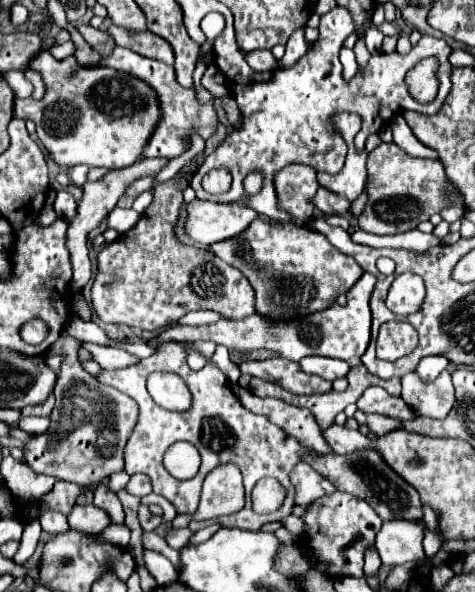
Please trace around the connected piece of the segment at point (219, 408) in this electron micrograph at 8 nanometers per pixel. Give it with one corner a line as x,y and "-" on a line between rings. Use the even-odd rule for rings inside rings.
169,343
169,345
161,345
155,355
143,359
137,365
117,369
117,371
101,369
95,375
95,379
103,385
119,389
121,393
127,393
131,399
137,401
139,421
137,421
137,425
135,425
135,429
133,429
133,433
125,445
125,471
129,475
135,475
135,473
149,475
151,483
153,483
153,491
157,495
163,495
165,499
169,499
179,515
197,511
199,497
201,497
201,485
203,485
205,475
225,461
231,461
241,469
243,483
245,483
245,507
235,515
227,515
227,517
217,519
217,523
223,523
225,527
257,531
263,523
279,521
281,517
291,513
295,491
289,483
289,471
299,463
301,455
311,453
311,451
303,449
293,437
285,435
267,417
247,411
239,403
239,399
233,395
233,391
227,383
227,377
215,365
207,365
201,371
191,371
187,361
185,361
185,349
179,343
-
151,369
153,371
165,369
165,371
179,373
183,377
189,391
193,393
193,407
187,413
173,413
173,411
167,411
167,409
161,409
155,405
155,401
149,397
149,393
145,389
145,379
151,373
-
175,441
193,443
197,447
197,451
201,453
201,469
197,471
197,475
193,479
179,481
171,473
167,473
167,469
163,465
163,455
165,455
167,447
173,445
-
263,477
275,477
285,487
287,497
275,513
255,515
251,509
251,489

